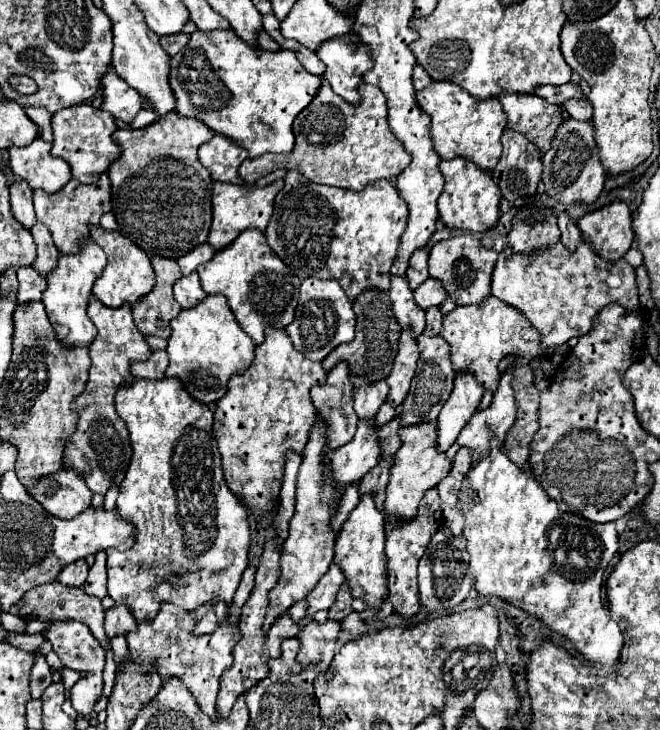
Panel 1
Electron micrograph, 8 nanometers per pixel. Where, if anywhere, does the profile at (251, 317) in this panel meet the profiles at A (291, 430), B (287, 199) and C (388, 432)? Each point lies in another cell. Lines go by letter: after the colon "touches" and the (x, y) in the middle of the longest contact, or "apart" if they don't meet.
A: touches (265, 330)
B: touches (280, 257)
C: apart

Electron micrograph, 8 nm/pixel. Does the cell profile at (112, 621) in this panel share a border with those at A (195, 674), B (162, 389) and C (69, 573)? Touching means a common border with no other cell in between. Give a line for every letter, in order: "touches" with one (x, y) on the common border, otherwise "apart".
A: touches (133, 629)
B: touches (127, 608)
C: apart

